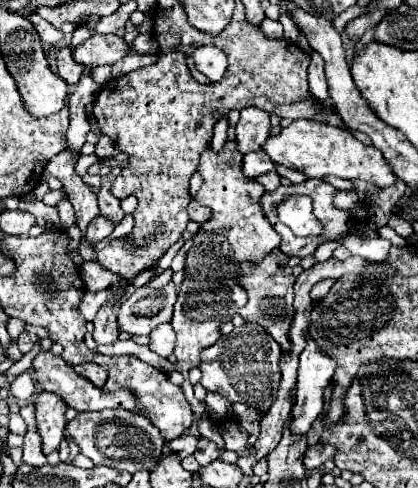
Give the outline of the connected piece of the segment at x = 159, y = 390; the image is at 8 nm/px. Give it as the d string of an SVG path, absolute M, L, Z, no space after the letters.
M119 355L119 357L109 357L105 369L109 371L109 379L105 383L105 391L115 391L115 387L126 387L137 395L139 407L143 409L145 416L155 425L161 435L171 441L177 439L193 421L193 411L191 405L187 403L181 387L173 385L169 377L165 377L163 371L143 363L135 355Z

